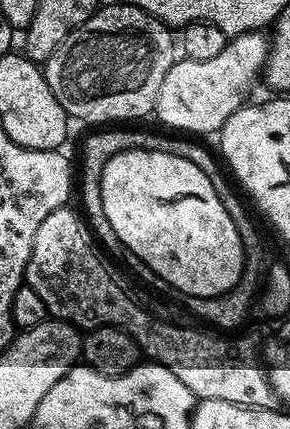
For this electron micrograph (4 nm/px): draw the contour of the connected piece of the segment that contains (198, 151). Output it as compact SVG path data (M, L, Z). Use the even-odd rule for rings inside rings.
M103 127L98 131L91 131L95 133L91 133L87 138L83 141L83 186L78 186L77 189L77 197L80 197L83 200L83 209L81 208L82 216L85 218L86 224L89 226L92 234L101 242L102 248L106 250L108 254L111 253L120 253L124 252L123 244L119 242L117 239L117 235L113 231L113 227L109 227L109 219L105 219L105 207L101 203L101 187L99 184L101 183L101 171L105 167L105 163L113 156L115 153L120 153L121 151L125 151L126 149L160 149L161 151L165 151L166 153L172 153L173 155L181 155L181 159L189 159L189 163L197 163L201 167L201 171L205 171L205 175L209 175L209 183L213 183L213 191L217 191L217 199L221 199L221 203L225 207L225 211L231 209L229 215L233 219L233 223L237 223L237 231L239 233L247 233L247 241L251 241L251 229L256 225L256 222L253 220L253 217L250 217L247 214L247 209L243 206L244 198L242 196L235 197L235 193L231 190L231 185L233 186L233 181L230 176L226 172L225 174L219 170L220 162L217 160L215 162L215 157L210 153L209 150L206 149L203 145L198 145L198 140L195 139L184 139L179 135L167 135L171 137L162 137L159 133L134 133L134 128L131 127Z

